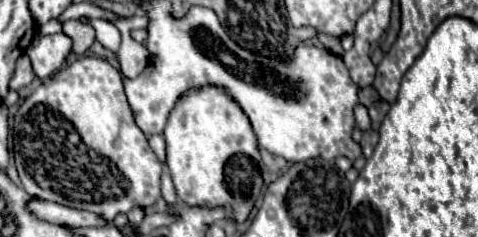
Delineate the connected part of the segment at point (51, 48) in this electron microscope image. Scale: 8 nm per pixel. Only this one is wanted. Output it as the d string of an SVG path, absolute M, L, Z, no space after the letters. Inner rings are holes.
M63 32L51 34L51 36L41 36L41 40L27 50L27 54L33 62L35 74L41 80L45 80L53 72L57 72L61 68L61 64L65 62L67 54L71 52L71 46L73 46L71 38Z

